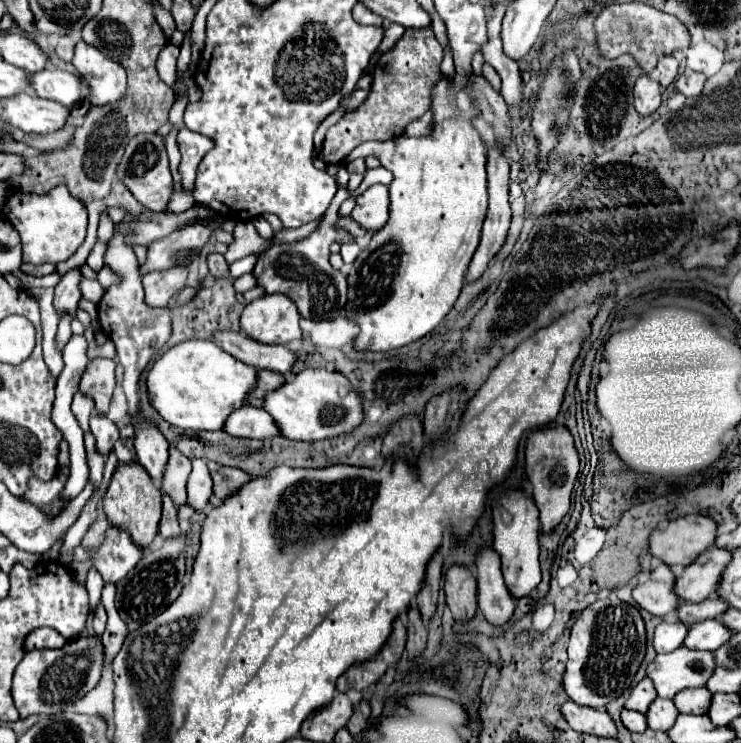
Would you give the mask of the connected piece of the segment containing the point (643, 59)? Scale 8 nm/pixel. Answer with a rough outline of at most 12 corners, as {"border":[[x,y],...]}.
{"border":[[642,2],[606,4],[602,54],[634,54],[650,74],[690,46],[678,18]]}

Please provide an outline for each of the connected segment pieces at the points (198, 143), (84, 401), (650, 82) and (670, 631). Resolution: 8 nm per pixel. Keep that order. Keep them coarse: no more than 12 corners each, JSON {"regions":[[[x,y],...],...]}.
{"regions":[[[180,128],[182,186],[190,190],[196,166],[214,140]],[[76,392],[72,412],[84,432],[94,402]],[[652,76],[638,78],[634,108],[646,118],[662,104],[660,86]],[[664,620],[654,632],[656,652],[682,646],[688,626]]]}

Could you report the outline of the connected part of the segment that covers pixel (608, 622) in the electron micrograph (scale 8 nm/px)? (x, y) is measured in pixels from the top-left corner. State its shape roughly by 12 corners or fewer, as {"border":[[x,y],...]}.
{"border":[[614,594],[572,626],[564,688],[606,708],[644,656],[640,610]]}

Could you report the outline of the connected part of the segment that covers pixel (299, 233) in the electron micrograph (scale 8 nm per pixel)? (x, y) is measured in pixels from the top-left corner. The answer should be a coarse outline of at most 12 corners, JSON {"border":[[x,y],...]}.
{"border":[[320,220],[274,234],[276,244],[298,242],[316,230]]}

